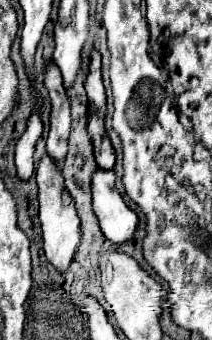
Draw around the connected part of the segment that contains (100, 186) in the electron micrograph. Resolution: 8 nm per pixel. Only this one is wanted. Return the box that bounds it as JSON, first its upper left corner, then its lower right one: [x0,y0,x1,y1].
[93,170,139,246]

